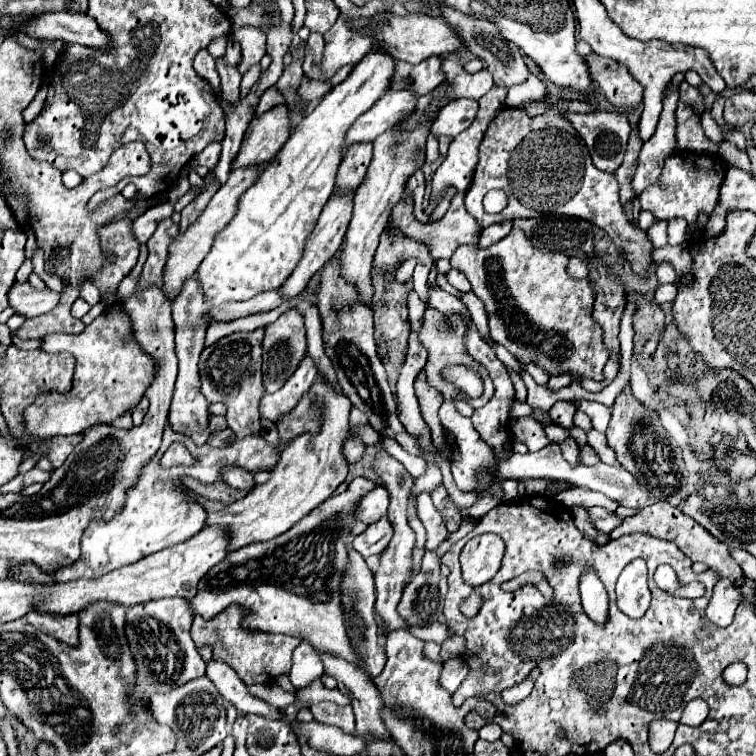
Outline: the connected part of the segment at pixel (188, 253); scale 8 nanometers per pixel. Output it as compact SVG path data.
M245 167L245 169L237 169L237 171L231 171L227 183L221 185L221 189L213 195L213 199L209 201L209 205L203 209L203 213L199 215L199 219L193 223L193 227L187 227L187 231L179 231L175 241L169 245L169 257L167 257L167 265L165 265L165 273L163 273L163 293L167 295L169 301L173 301L181 289L183 289L183 283L195 275L199 263L203 261L203 257L207 255L213 239L215 239L215 233L219 233L221 227L225 227L231 217L235 215L237 211L237 201L239 197L247 191L247 187L253 185L253 181L259 177L261 169L259 167Z

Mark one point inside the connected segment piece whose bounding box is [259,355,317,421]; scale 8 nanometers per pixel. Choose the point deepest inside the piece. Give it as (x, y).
(273, 406)

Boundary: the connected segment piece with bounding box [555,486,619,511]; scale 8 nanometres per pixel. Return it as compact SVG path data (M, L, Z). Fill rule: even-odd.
M577 486L558 493L555 499L567 508L572 505L585 505L585 507L601 505L607 511L615 511L619 507L619 503L615 503L615 499L609 499L603 493L593 493L593 491L587 491L587 489L579 489Z

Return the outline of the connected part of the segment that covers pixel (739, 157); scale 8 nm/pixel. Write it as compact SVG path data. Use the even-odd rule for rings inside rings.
M723 141L723 143L719 145L718 154L720 156L723 155L729 166L731 164L731 166L738 167L749 174L751 173L751 162L748 155L730 142Z

